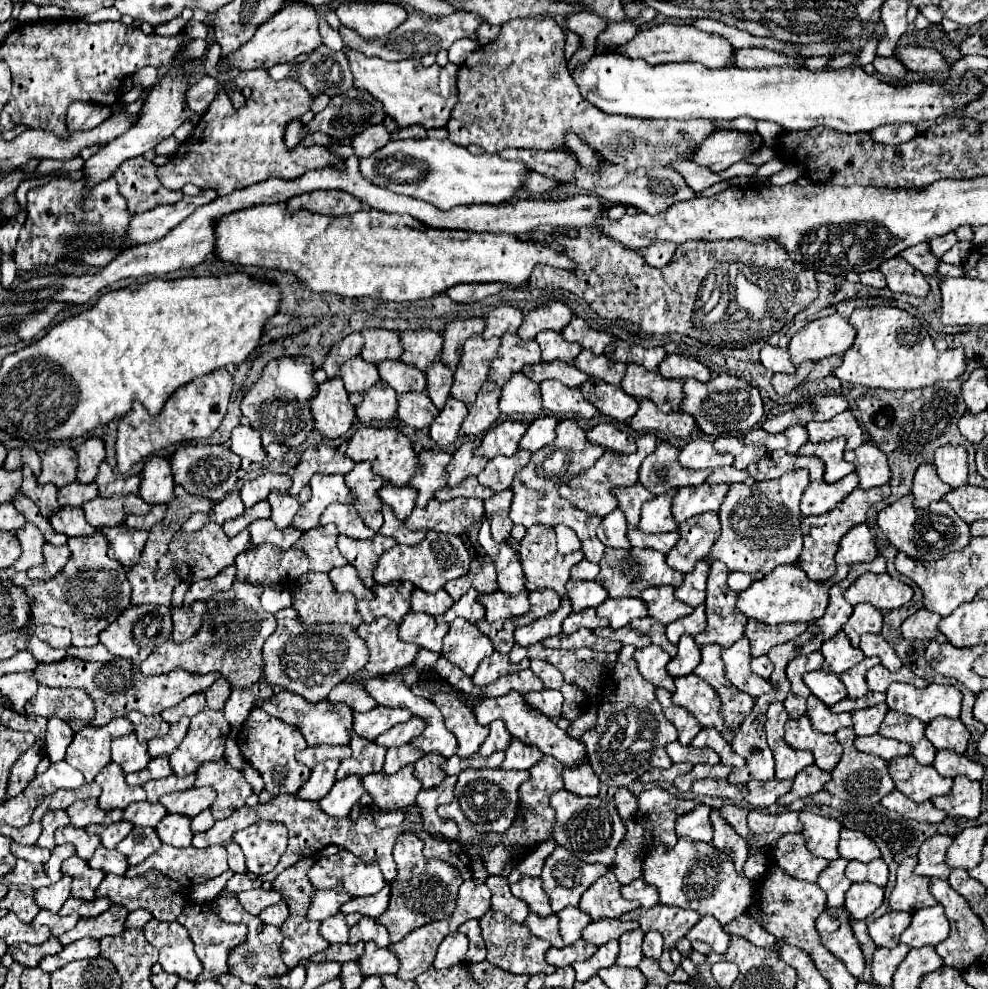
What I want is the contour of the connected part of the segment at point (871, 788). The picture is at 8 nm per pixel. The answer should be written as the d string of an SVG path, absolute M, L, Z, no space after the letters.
M839 729L835 733L835 737L843 745L843 755L841 755L841 761L831 771L833 779L829 783L825 783L825 791L829 791L831 795L835 795L843 801L851 801L857 805L875 805L895 789L895 785L889 777L889 763L877 755L857 751L853 745L853 741L857 737L853 729Z

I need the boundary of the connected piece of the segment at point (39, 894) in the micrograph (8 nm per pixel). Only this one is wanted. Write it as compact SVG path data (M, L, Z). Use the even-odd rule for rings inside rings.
M63 875L61 881L57 881L49 887L37 889L35 891L35 901L37 901L39 907L57 913L63 907L63 903L67 901L69 895L71 895L71 879L67 875Z

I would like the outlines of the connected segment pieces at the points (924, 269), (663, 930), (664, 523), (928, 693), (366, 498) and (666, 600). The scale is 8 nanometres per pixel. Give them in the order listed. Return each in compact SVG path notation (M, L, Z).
M929 243L913 245L913 247L905 249L905 251L901 251L899 257L907 259L907 261L909 261L915 269L919 269L923 275L927 275L927 273L931 273L931 275L937 273L937 267L939 267L939 263L941 263L941 259L931 253Z
M653 905L651 909L645 909L639 913L639 923L641 929L657 929L663 935L663 955L659 959L659 967L665 973L673 973L675 965L669 957L669 949L677 945L677 941L681 937L685 937L687 929L691 929L697 921L701 919L699 913L689 911L689 909L681 909L681 907L669 907L669 905Z
M667 491L663 495L655 495L651 501L643 505L641 513L641 523L639 529L645 533L663 533L663 531L675 531L677 523L671 513L671 503L673 503L675 491Z
M893 683L887 689L887 705L893 711L907 713L921 719L923 723L929 723L939 715L959 717L961 691L953 685L931 683L925 689L917 689L907 683Z
M355 463L355 467L345 475L345 481L357 497L353 507L361 513L365 525L377 533L383 525L383 515L381 515L383 501L377 495L377 491L383 485L383 477L373 473L369 463Z
M669 585L649 587L641 593L641 599L645 599L649 607L649 615L661 625L669 625L673 619L681 619L693 613L693 607L675 599L673 593L675 593L675 587L669 587Z

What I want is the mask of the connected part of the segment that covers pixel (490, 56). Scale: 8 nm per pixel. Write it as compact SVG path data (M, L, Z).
M517 19L503 25L497 41L475 49L459 69L459 103L455 105L451 119L447 123L449 139L455 145L479 145L487 153L499 153L507 147L517 149L565 149L565 133L577 133L591 149L595 149L605 161L615 165L625 165L627 169L645 167L667 167L673 161L689 161L689 153L713 133L713 121L651 121L633 119L621 115L601 113L597 107L589 105L579 93L569 71L565 71L565 33L555 21L545 19Z

